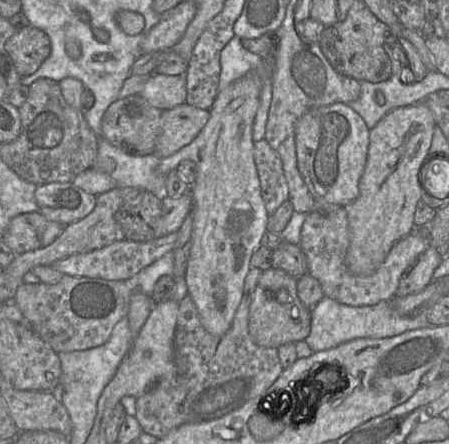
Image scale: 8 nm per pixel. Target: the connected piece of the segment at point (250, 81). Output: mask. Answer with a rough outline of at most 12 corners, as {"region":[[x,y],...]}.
{"region":[[263,72],[219,91],[158,171],[197,166],[185,279],[230,329],[269,213],[254,158]]}

